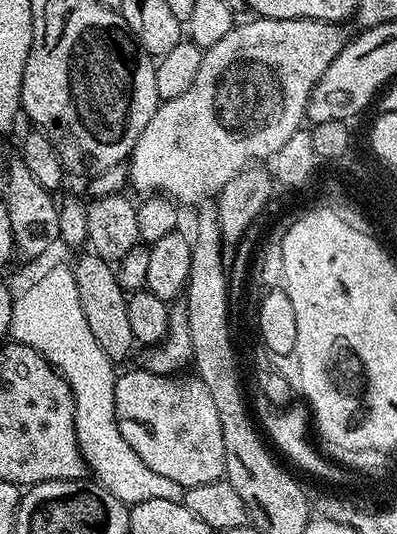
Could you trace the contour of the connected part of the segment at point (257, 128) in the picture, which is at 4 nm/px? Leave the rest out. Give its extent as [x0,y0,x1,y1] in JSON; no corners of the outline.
[126,16,345,204]

